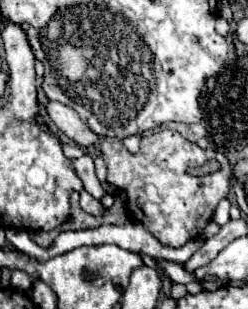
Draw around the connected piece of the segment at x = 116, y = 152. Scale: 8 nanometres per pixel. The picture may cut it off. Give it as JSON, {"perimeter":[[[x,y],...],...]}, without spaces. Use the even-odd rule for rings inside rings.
{"perimeter":[[[165,129],[165,131],[155,131],[147,137],[143,137],[139,153],[129,153],[127,147],[123,145],[123,141],[119,141],[119,139],[101,139],[99,155],[103,157],[103,161],[107,165],[107,183],[115,185],[117,189],[125,191],[125,195],[127,195],[129,217],[139,221],[159,243],[163,243],[167,247],[177,249],[177,247],[183,247],[187,241],[199,237],[201,231],[205,229],[205,225],[211,221],[211,215],[213,215],[217,203],[229,195],[231,165],[229,165],[227,157],[221,155],[221,161],[219,161],[217,151],[201,149],[195,143],[189,143],[187,139],[183,139],[177,131]],[[211,159],[217,159],[221,163],[221,169],[211,175],[197,175],[197,169]]]}

